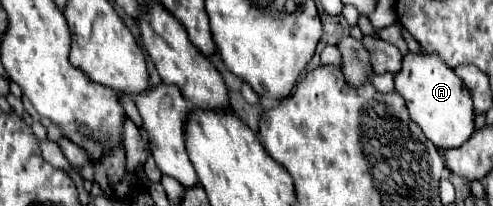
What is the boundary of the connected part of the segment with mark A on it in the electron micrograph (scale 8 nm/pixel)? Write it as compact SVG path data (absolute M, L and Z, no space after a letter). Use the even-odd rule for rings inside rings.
M407 52L403 56L403 68L395 74L395 90L405 98L413 122L423 134L439 148L459 148L473 134L473 102L467 86L457 78L451 66L445 66L437 54Z

